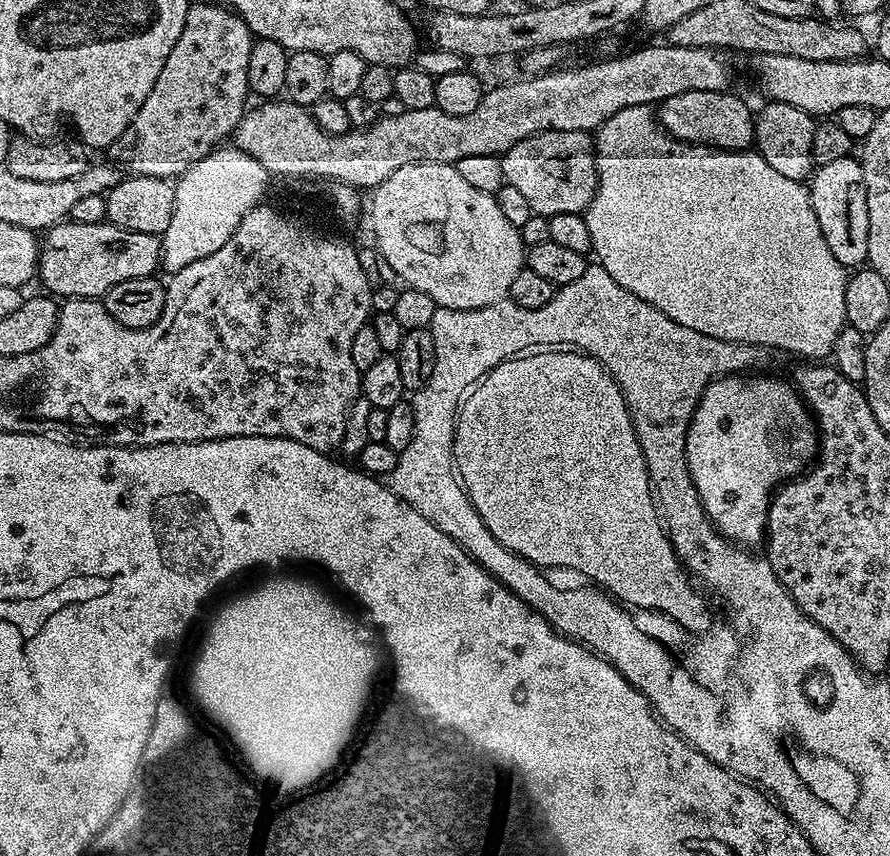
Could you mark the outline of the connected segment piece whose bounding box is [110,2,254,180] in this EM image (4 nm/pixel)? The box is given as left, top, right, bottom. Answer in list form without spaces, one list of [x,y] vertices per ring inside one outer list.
[[[215,2],[193,3],[186,14],[186,26],[182,26],[182,34],[178,34],[178,42],[174,42],[174,50],[170,50],[170,58],[166,58],[166,66],[162,66],[158,82],[154,82],[154,90],[146,94],[142,110],[138,110],[130,126],[122,130],[122,138],[113,142],[111,159],[125,169],[128,167],[127,171],[133,176],[172,180],[210,155],[213,148],[235,133],[238,122],[244,117],[250,97],[248,63],[253,43],[251,30],[237,12],[218,6]]]

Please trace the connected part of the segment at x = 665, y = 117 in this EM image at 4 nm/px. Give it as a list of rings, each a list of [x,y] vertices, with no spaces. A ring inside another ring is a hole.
[[[690,90],[686,94],[674,94],[674,98],[666,98],[659,105],[658,123],[668,135],[685,144],[705,144],[707,148],[723,148],[726,152],[751,149],[756,138],[753,109],[748,109],[747,102],[732,90]]]

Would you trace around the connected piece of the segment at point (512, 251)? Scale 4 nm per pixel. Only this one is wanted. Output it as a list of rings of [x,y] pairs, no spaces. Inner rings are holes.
[[[422,162],[421,164],[411,164],[402,166],[402,170],[394,170],[386,182],[382,182],[377,188],[371,189],[372,196],[372,232],[376,235],[374,241],[375,247],[380,253],[381,261],[388,264],[401,276],[407,287],[414,290],[422,290],[422,294],[430,294],[434,298],[437,308],[449,308],[450,310],[478,310],[482,306],[490,306],[499,300],[508,299],[510,285],[514,283],[514,277],[517,276],[526,266],[526,245],[523,238],[520,237],[519,228],[510,226],[510,222],[502,215],[502,209],[498,207],[495,195],[491,192],[477,190],[470,186],[458,174],[455,164],[435,164],[434,162]]]

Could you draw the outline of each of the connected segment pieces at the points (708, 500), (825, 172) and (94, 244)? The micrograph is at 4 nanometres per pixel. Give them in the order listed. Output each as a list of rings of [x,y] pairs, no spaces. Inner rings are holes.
[[[725,374],[710,381],[702,394],[702,398],[698,402],[698,406],[694,410],[692,421],[686,434],[686,462],[688,463],[690,478],[694,484],[694,490],[698,492],[698,498],[706,510],[709,522],[729,542],[737,546],[756,546],[752,544],[758,543],[759,540],[761,543],[765,539],[770,497],[777,491],[778,485],[803,473],[813,463],[813,460],[818,454],[819,437],[816,417],[812,415],[808,405],[804,403],[804,399],[801,398],[799,392],[796,391],[795,387],[789,381],[787,384],[784,380],[775,379],[778,378],[772,374]]]
[[[851,155],[819,165],[810,177],[808,193],[814,206],[814,218],[818,218],[818,226],[822,226],[822,238],[826,238],[830,254],[834,254],[846,270],[863,265],[868,259],[870,214],[866,210],[864,175],[859,159]]]
[[[69,219],[47,229],[43,236],[38,248],[38,280],[41,280],[49,288],[45,289],[56,298],[102,298],[110,290],[110,286],[118,286],[118,282],[126,282],[130,278],[153,275],[157,271],[155,268],[161,267],[160,236],[128,232],[116,224],[79,224]]]

